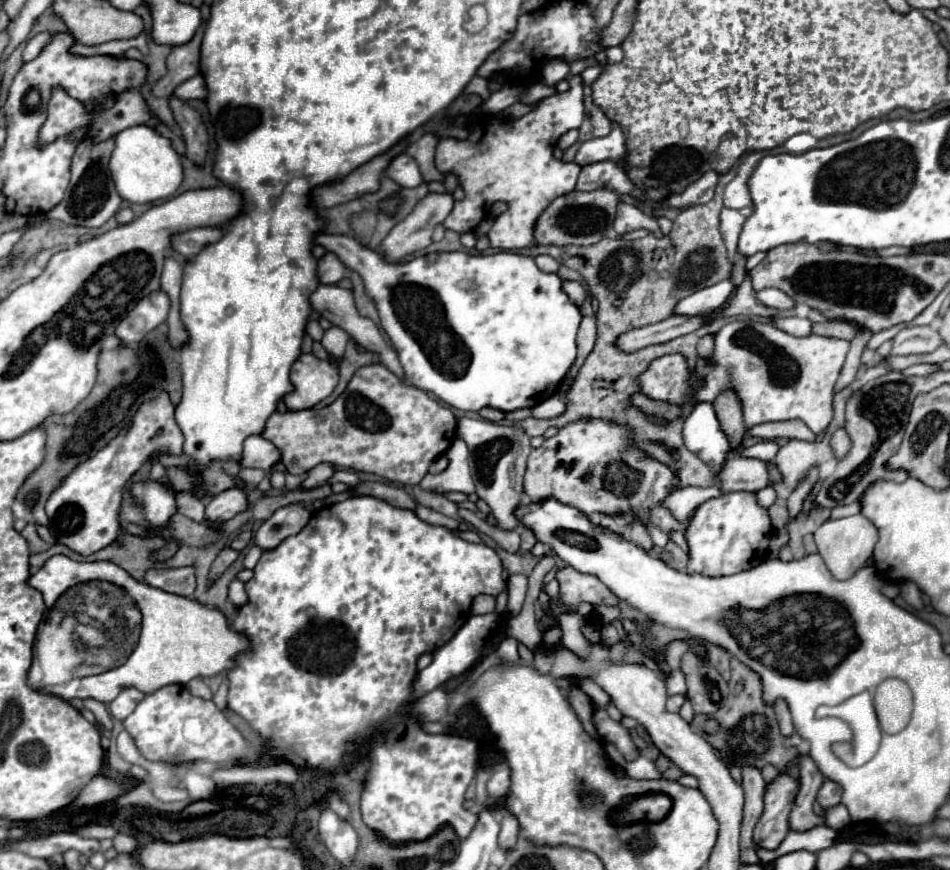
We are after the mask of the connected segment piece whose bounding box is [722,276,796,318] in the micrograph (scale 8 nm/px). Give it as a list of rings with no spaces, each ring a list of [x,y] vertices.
[[[746,276],[744,278],[744,284],[740,286],[736,298],[732,300],[732,304],[722,312],[726,316],[734,316],[734,314],[752,314],[752,316],[758,316],[758,318],[772,318],[772,316],[794,316],[796,312],[794,310],[786,310],[786,312],[780,312],[780,310],[772,310],[764,304],[760,304],[754,296],[754,290],[750,286],[750,278]]]

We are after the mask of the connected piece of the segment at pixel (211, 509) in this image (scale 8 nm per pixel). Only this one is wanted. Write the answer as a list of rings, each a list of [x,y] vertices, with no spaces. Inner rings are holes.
[[[230,488],[230,490],[224,490],[220,494],[216,494],[208,504],[206,504],[206,520],[208,522],[226,522],[230,520],[232,516],[236,516],[238,512],[246,510],[248,506],[248,500],[246,500],[246,494],[238,488]]]

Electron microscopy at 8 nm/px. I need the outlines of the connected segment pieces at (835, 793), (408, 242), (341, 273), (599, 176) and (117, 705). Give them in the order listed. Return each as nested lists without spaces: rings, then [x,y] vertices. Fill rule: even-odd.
[[[826,780],[818,792],[818,804],[826,810],[826,808],[832,808],[832,806],[838,806],[840,804],[840,798],[842,798],[842,788],[832,782],[832,780]]]
[[[428,194],[410,216],[398,222],[382,240],[380,252],[386,262],[402,262],[406,256],[432,244],[432,232],[452,212],[454,198],[450,194]]]
[[[326,252],[318,260],[316,274],[318,274],[318,278],[320,278],[322,284],[338,284],[346,276],[346,266],[336,258],[336,254]]]
[[[610,160],[596,162],[596,164],[584,166],[580,170],[576,190],[590,192],[590,190],[598,190],[605,186],[611,186],[622,193],[630,193],[633,188],[633,184],[627,178],[624,170]]]
[[[124,688],[116,700],[110,702],[108,710],[116,720],[124,720],[128,714],[132,714],[132,710],[136,708],[136,704],[144,698],[144,694],[136,688]]]

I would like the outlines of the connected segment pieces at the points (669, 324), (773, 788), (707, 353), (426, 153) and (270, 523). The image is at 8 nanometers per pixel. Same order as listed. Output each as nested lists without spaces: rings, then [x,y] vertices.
[[[670,316],[670,318],[662,320],[662,322],[656,322],[656,324],[650,324],[650,326],[642,326],[642,328],[630,330],[630,332],[624,332],[622,336],[618,336],[616,346],[618,346],[620,352],[632,354],[632,352],[642,350],[646,346],[662,344],[662,342],[668,342],[672,338],[684,336],[688,332],[694,332],[702,324],[704,324],[702,316],[696,316],[696,318]]]
[[[780,772],[778,778],[766,786],[764,794],[764,814],[754,828],[754,842],[766,850],[776,850],[788,834],[788,814],[792,802],[798,794],[798,782],[792,780],[786,772]]]
[[[704,336],[700,342],[698,342],[698,356],[704,358],[704,360],[712,360],[712,342],[714,342],[714,336]]]
[[[424,134],[420,140],[412,142],[406,148],[406,152],[418,162],[426,184],[430,184],[430,182],[444,182],[444,174],[438,172],[436,166],[434,166],[434,148],[436,148],[436,144],[438,144],[436,136]]]
[[[290,504],[276,510],[256,532],[256,544],[264,550],[276,548],[282,540],[298,534],[310,520],[310,510],[304,504]]]

